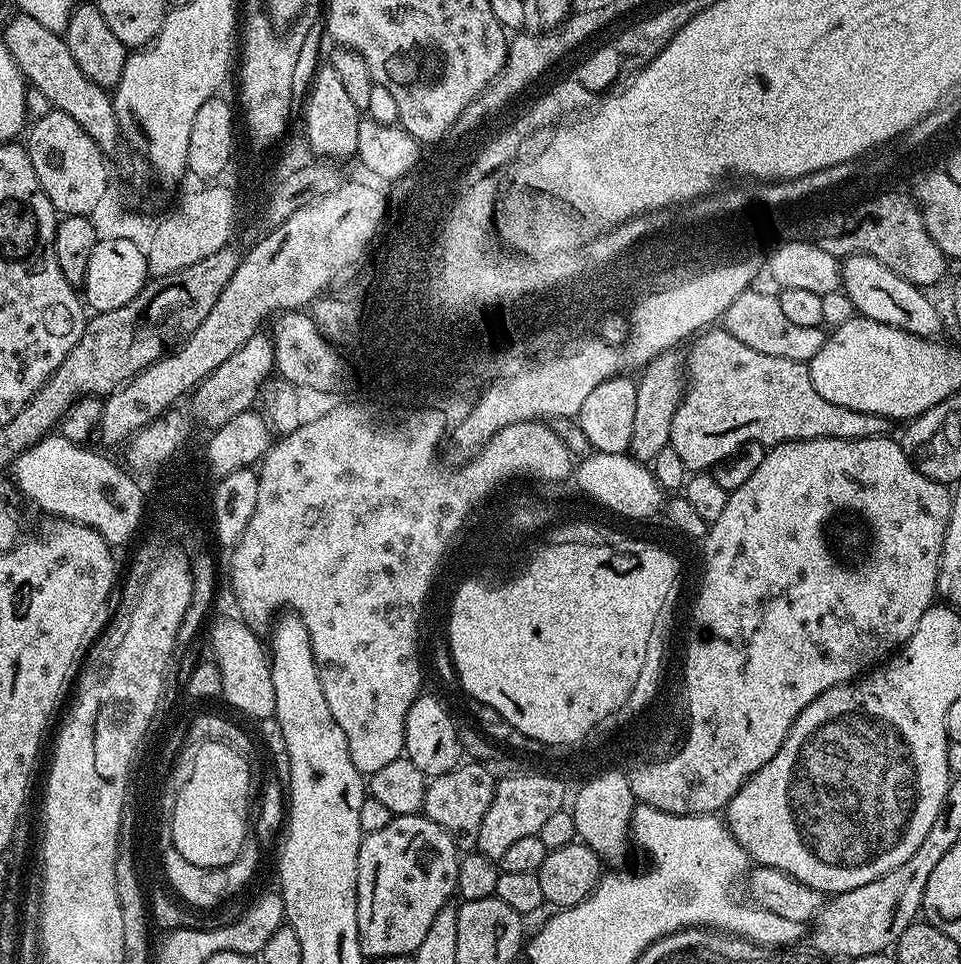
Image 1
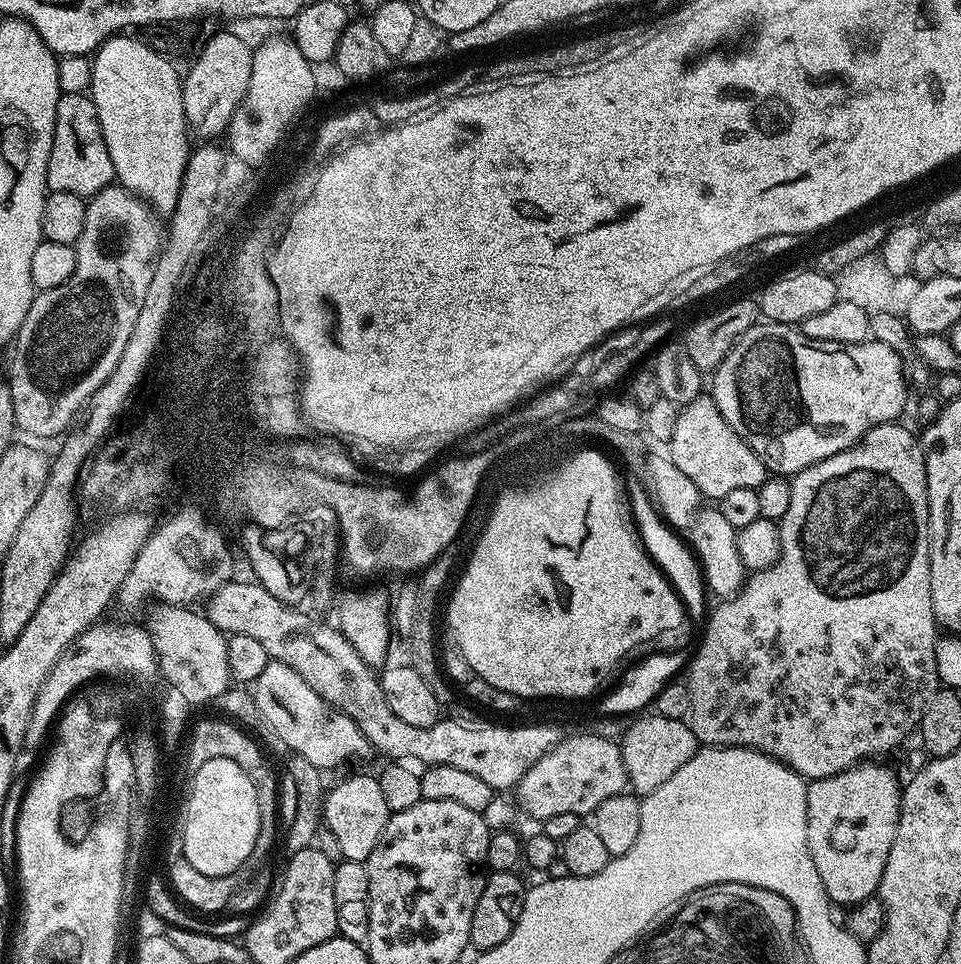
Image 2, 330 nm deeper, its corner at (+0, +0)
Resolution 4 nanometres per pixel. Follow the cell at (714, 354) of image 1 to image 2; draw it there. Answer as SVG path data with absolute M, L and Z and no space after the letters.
M708 394L694 397L679 409L670 449L674 466L698 486L701 497L708 499L709 496L712 502L719 502L741 486L759 490L770 475L758 454L754 454L746 441L728 425L726 418L722 418L718 406Z

